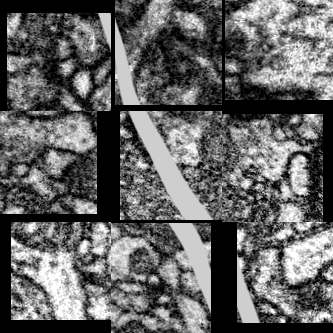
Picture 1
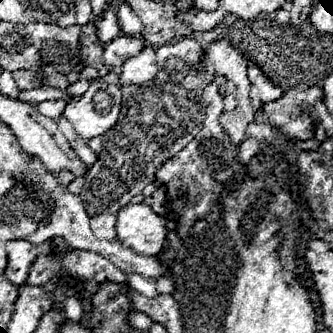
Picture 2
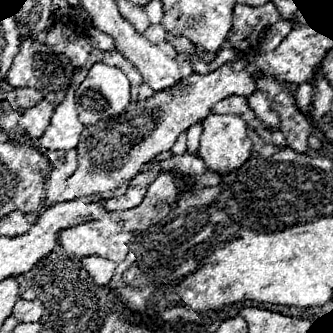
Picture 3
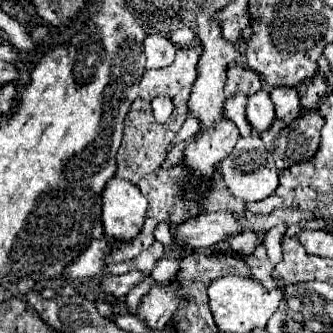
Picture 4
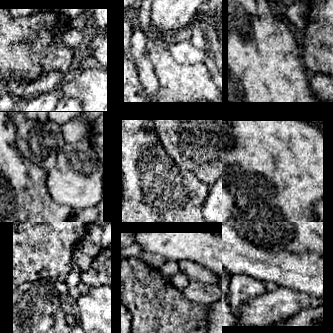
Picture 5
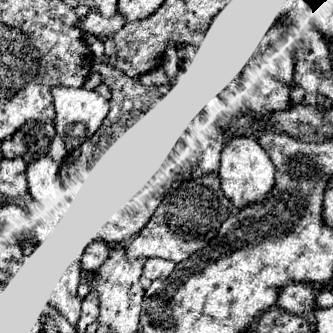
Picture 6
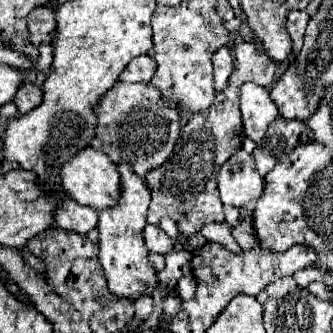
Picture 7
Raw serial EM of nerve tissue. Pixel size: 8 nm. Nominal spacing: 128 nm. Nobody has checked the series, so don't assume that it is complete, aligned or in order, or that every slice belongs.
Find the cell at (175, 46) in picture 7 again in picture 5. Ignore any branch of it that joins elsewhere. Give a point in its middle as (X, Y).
(173, 5)

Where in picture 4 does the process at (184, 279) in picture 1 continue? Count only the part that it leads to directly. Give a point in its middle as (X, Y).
(287, 102)

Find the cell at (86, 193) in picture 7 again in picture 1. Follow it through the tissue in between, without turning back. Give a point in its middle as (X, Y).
(10, 136)

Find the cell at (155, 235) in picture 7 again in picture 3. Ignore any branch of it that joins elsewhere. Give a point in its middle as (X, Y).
(237, 103)

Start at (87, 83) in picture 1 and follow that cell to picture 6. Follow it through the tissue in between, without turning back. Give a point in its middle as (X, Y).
(186, 13)

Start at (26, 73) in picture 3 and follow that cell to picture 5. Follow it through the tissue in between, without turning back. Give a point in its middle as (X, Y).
(39, 143)

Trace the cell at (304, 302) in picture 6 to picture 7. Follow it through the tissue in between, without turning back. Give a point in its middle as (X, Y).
(29, 97)

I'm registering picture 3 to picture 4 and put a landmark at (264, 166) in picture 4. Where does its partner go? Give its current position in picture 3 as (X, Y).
(91, 90)

